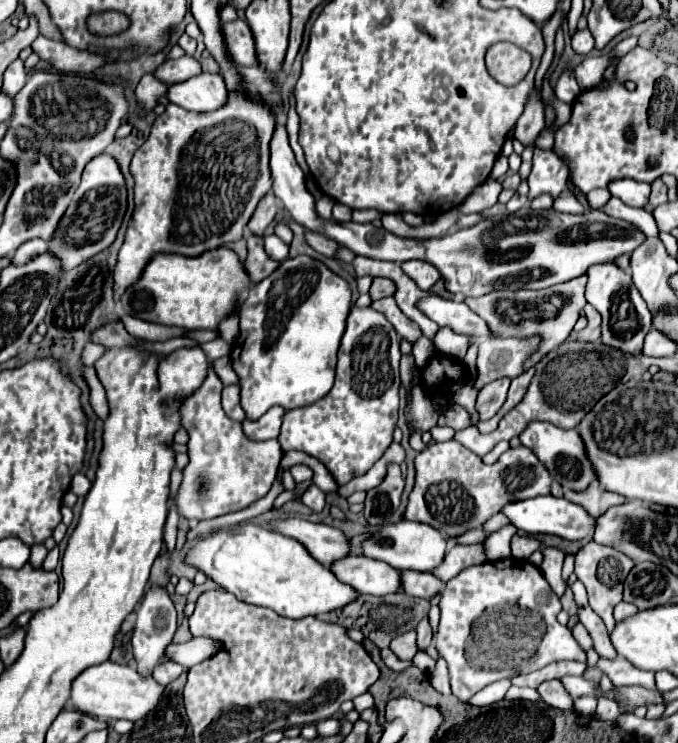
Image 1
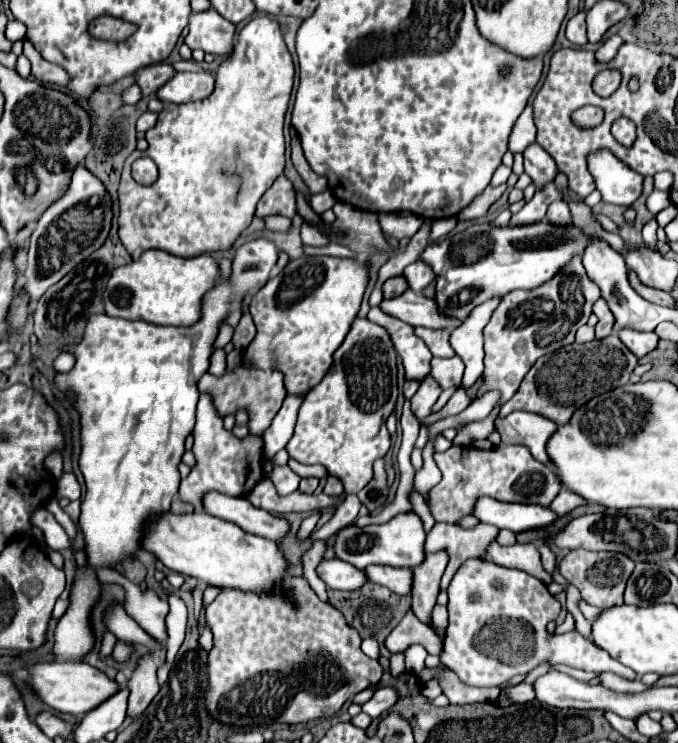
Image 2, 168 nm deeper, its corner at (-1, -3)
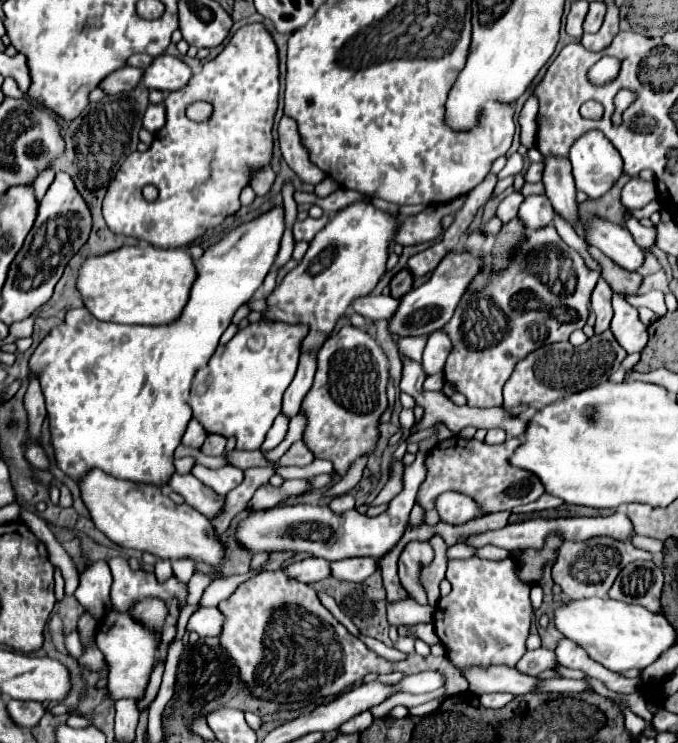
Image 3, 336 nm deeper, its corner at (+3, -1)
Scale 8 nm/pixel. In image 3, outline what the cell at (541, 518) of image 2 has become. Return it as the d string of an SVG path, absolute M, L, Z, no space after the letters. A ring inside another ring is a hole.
M441 493L435 499L435 509L439 519L451 525L463 525L473 517L479 517L479 507L475 507L473 499L459 493Z

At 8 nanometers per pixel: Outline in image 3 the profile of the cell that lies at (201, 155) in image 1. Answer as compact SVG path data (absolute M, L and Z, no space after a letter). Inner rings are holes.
M251 23L251 25L245 25L245 27L237 29L235 35L229 39L229 43L223 47L223 51L215 59L211 59L211 61L207 61L203 65L201 73L195 73L185 87L167 93L167 97L165 97L165 109L167 109L167 123L165 123L165 127L155 133L155 139L153 139L151 147L145 153L131 153L125 159L125 163L119 167L115 179L109 185L107 197L103 201L103 215L105 215L105 221L107 221L109 229L113 233L119 233L119 235L129 235L129 237L147 241L147 243L151 243L155 247L187 247L195 237L203 235L207 229L213 229L213 227L221 225L225 217L233 215L241 207L239 193L241 193L241 189L245 185L249 185L249 173L253 169L257 169L257 167L269 165L269 161L271 161L271 151L273 151L273 133L271 133L271 129L273 129L273 117L275 117L275 111L277 111L277 97L279 97L279 59L277 59L277 47L273 43L273 37L269 35L269 31L261 23ZM195 101L207 101L207 103L213 105L213 115L211 115L209 121L195 123L195 121L187 119L185 109L187 109L187 105L191 105ZM145 185L155 185L159 189L159 199L157 201L149 203L149 201L143 199L141 189Z

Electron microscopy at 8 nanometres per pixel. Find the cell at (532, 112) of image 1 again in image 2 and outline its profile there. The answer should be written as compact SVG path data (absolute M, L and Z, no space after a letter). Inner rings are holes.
M531 143L523 151L523 157L525 157L525 173L533 179L537 189L539 189L539 185L545 185L547 181L555 179L557 165L555 165L555 161L551 161L551 157L547 155L547 151L543 147L539 147L537 143Z

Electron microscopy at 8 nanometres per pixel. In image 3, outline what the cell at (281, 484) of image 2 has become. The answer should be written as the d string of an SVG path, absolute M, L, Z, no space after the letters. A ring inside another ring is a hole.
M279 413L277 419L275 419L275 423L273 423L273 427L269 429L269 433L267 433L263 445L261 445L261 451L269 451L269 449L277 447L277 445L285 439L287 427L289 427L289 417L285 417L283 413Z

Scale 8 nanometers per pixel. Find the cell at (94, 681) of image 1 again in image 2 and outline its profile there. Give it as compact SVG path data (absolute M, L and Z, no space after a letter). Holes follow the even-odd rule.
M69 661L37 663L29 667L29 685L51 709L81 717L87 715L91 709L99 707L103 701L107 701L121 689L121 685L115 679L109 679L97 667L91 667L87 663L69 663Z

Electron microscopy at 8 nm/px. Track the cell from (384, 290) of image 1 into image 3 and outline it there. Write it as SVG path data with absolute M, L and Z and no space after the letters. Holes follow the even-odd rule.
M401 269L393 279L391 279L391 295L395 299L403 297L407 291L411 291L413 287L413 275L409 269Z

